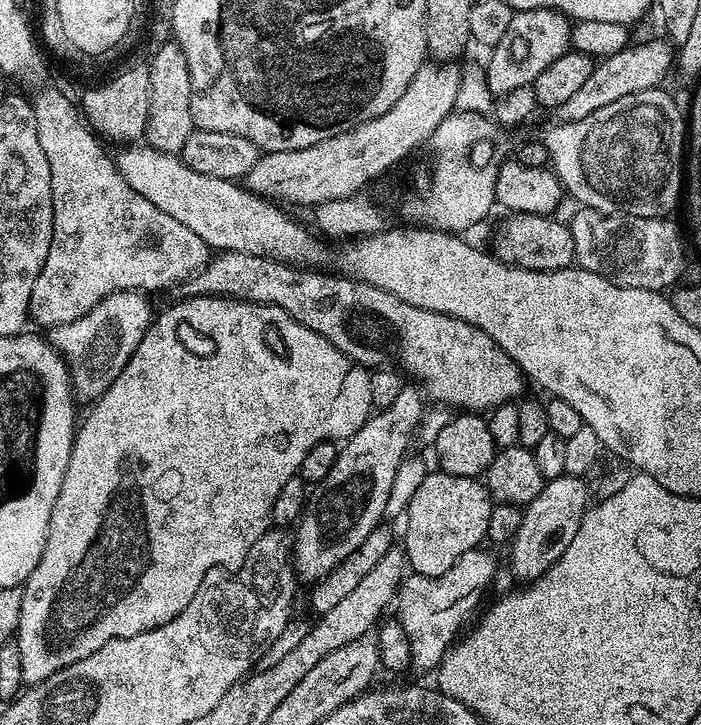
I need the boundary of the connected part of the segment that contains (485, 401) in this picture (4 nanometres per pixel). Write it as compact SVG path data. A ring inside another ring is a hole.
M220 252L213 255L199 272L184 281L182 291L185 297L226 296L230 300L249 300L252 304L278 306L286 310L286 314L302 322L302 326L322 334L322 338L329 340L335 348L342 350L342 354L346 354L349 360L357 364L383 365L380 363L384 360L384 344L393 344L396 347L396 356L400 359L399 367L409 377L412 375L417 380L413 381L422 389L423 395L429 401L437 400L440 403L437 405L447 406L449 409L456 408L452 410L484 414L499 404L515 401L521 395L519 392L523 390L524 384L526 385L524 373L482 329L474 327L470 322L462 322L458 318L448 316L445 312L410 306L410 302L402 302L394 298L394 294L362 280L345 278L340 274L323 276L320 272L323 271L281 264L278 260L249 252Z

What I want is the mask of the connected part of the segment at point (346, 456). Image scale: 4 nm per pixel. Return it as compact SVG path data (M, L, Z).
M406 386L398 390L398 398L394 398L391 406L373 411L363 426L354 435L339 445L334 466L322 478L319 484L311 489L307 497L304 512L294 525L292 536L292 567L296 569L297 581L306 582L311 586L316 581L326 578L349 554L354 554L358 546L376 528L381 527L385 519L384 511L390 495L390 488L394 483L395 472L409 453L408 443L414 440L414 433L419 429L420 421L426 415L425 397L421 389L416 386Z

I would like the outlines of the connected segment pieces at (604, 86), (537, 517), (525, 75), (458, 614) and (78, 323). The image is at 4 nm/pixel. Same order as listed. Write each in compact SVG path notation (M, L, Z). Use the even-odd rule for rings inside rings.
M667 39L648 40L645 44L629 46L620 53L610 54L601 59L593 67L590 78L560 108L555 109L557 121L581 120L586 114L594 114L594 110L602 110L602 106L610 106L610 102L618 102L618 98L626 98L630 94L638 94L642 90L661 87L665 82L664 75L674 68L674 48Z
M562 475L547 481L544 488L527 504L521 514L521 525L510 543L512 549L512 572L520 580L531 582L562 558L566 546L574 542L574 534L578 534L578 526L582 522L589 507L588 488L579 476Z
M539 8L529 12L517 12L510 22L510 30L491 49L492 65L487 65L488 86L494 94L503 94L518 86L532 85L542 70L554 58L569 51L573 25L569 17L555 8Z
M483 547L470 550L446 570L441 576L418 576L415 574L405 575L398 589L398 605L400 613L398 619L401 626L406 630L406 638L410 638L410 654L412 655L411 667L420 672L431 673L440 667L442 658L446 655L454 641L461 635L460 627L464 619L475 610L484 596L484 591L492 584L492 575L496 572L496 560L490 553L484 552Z
M143 291L115 292L94 310L82 314L74 322L66 322L62 326L51 329L50 343L64 358L64 365L68 367L68 377L72 379L72 390L77 401L95 402L122 374L126 362L138 350L138 342L152 325L154 311L149 297Z

